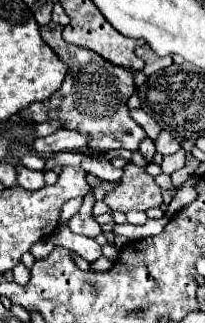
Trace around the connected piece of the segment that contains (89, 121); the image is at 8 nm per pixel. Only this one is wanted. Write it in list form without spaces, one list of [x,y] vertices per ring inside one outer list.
[[[49,22],[47,26],[41,26],[43,40],[53,48],[53,52],[69,66],[69,74],[63,80],[63,86],[59,92],[55,92],[47,102],[37,102],[35,106],[29,106],[19,114],[21,118],[41,124],[47,120],[65,120],[65,128],[79,130],[83,134],[89,134],[89,148],[97,152],[107,152],[113,148],[125,148],[129,152],[135,152],[145,138],[145,130],[129,118],[127,100],[135,92],[133,84],[133,70],[121,70],[117,66],[111,66],[109,62],[103,62],[99,54],[87,48],[71,46],[63,42],[61,38],[63,26]]]

